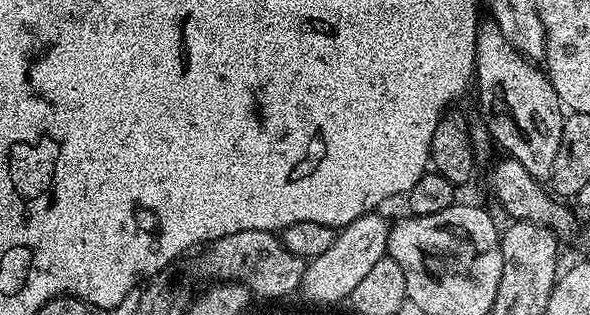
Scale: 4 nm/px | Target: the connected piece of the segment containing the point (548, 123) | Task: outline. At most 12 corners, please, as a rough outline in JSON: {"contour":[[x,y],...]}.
{"contour":[[479,25],[474,78],[484,129],[549,179],[564,107],[545,69]]}

